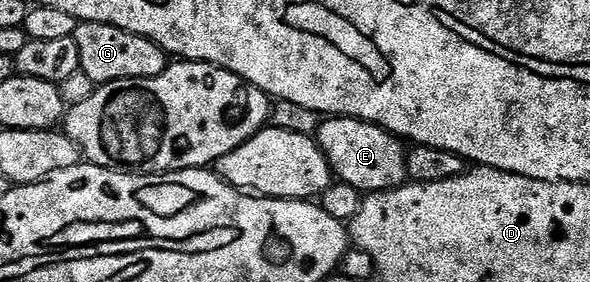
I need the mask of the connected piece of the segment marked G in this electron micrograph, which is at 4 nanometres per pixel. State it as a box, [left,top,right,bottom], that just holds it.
[75,22,169,84]

